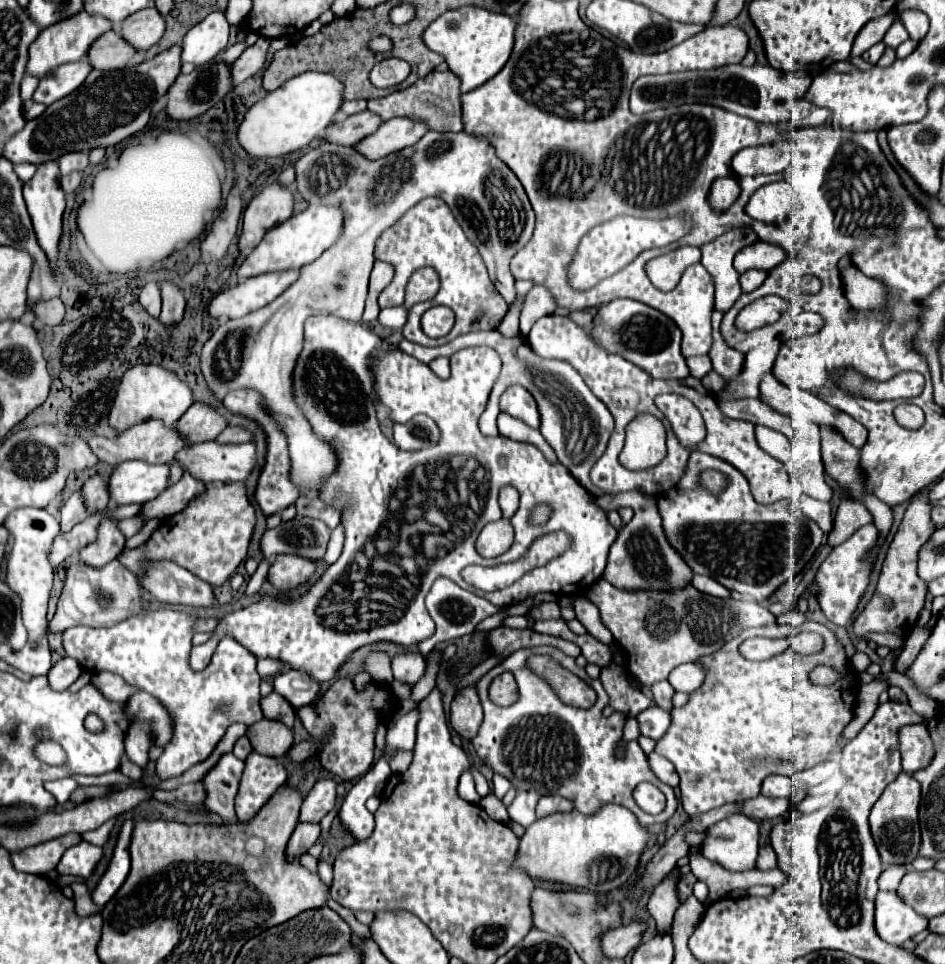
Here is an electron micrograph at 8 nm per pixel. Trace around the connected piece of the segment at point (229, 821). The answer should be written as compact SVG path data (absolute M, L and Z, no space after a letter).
M226 753L222 755L226 759L226 763L218 761L216 767L204 777L204 785L206 785L206 793L208 793L208 799L206 799L206 807L214 813L218 813L222 817L222 825L234 825L238 823L236 815L234 815L234 797L236 797L236 791L238 791L238 779L220 779L220 775L230 775L230 767L232 765L244 765L244 761L240 761L234 753Z

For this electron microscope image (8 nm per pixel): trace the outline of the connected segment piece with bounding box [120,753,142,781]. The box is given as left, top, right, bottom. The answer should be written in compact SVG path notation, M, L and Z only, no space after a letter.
M124 753L122 759L120 759L120 771L122 771L124 775L128 775L130 779L136 779L136 781L138 781L140 775L142 775L142 769L140 769L136 763L132 763L126 753Z

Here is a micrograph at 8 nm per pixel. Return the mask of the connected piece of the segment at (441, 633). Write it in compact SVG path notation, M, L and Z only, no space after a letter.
M436 579L432 589L430 589L430 597L426 599L426 605L430 607L430 617L434 619L436 623L436 633L430 637L430 639L424 639L422 643L418 643L418 649L420 649L420 655L426 657L436 643L440 641L452 641L452 639L458 639L462 635L468 635L476 629L476 625L480 621L484 621L486 617L498 613L500 609L494 607L492 603L488 603L484 597L472 593L472 591L466 591L462 587L458 587L456 583L450 583L450 579Z

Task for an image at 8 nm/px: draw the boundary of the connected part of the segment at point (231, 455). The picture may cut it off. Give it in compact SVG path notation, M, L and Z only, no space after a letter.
M204 441L190 445L176 455L196 479L204 483L246 483L248 475L256 467L258 455L254 443L222 445L218 441Z

